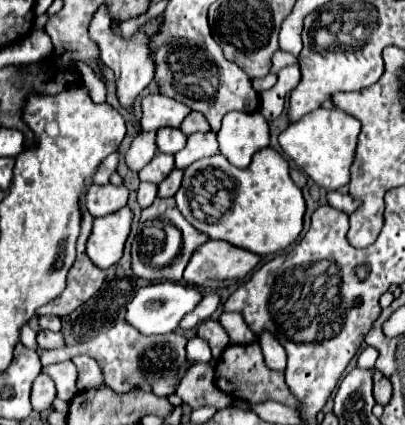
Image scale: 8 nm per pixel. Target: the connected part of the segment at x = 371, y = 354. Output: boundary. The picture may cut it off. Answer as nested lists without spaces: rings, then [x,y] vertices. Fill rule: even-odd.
[[[366,347],[366,349],[358,355],[356,367],[358,367],[358,369],[374,369],[376,357],[378,357],[378,351],[376,351],[374,347]]]

